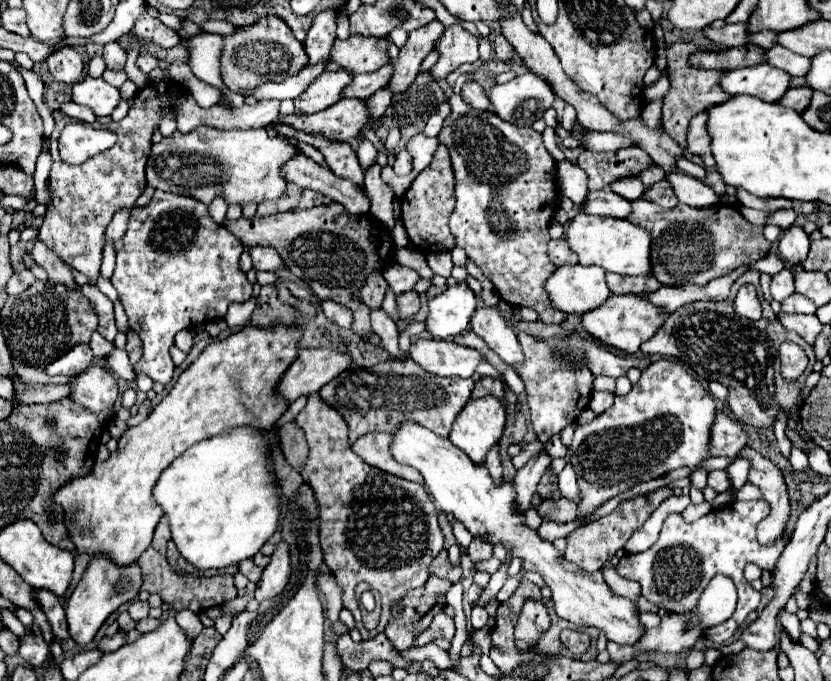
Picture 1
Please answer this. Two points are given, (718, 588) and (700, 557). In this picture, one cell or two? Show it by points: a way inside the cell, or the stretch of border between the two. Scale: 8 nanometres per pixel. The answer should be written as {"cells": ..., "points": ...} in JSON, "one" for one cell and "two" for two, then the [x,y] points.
{"cells":"two","points":[[696,605],[706,586],[718,574],[722,573],[734,581],[738,595],[736,610]]}

